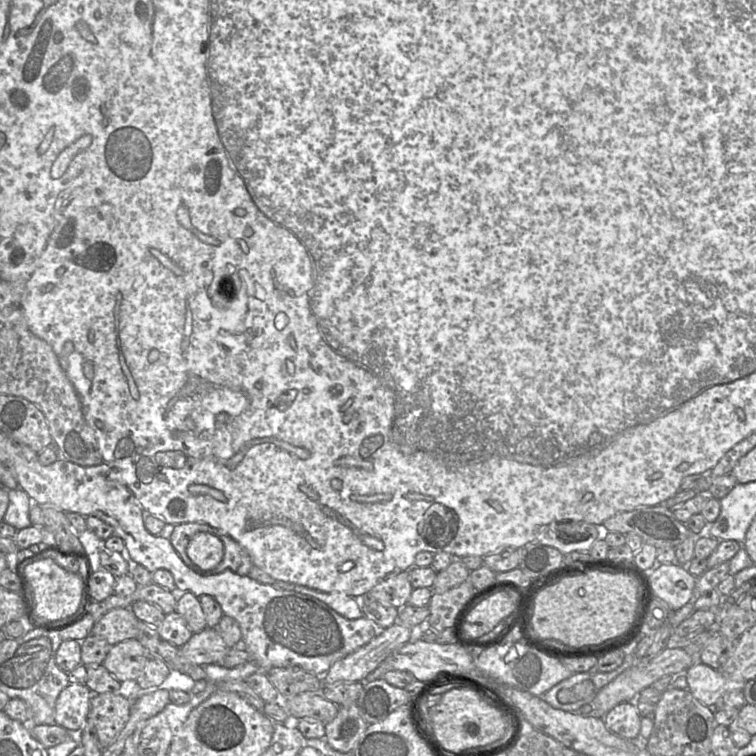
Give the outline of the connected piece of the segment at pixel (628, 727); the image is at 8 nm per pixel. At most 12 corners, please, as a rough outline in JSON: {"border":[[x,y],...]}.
{"border":[[622,702],[602,719],[608,730],[632,740],[641,718],[633,703]]}

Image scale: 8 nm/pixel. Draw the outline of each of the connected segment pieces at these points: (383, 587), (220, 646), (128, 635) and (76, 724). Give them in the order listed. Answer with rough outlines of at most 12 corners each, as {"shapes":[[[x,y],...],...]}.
{"shapes":[[[408,572],[376,584],[366,596],[401,609],[412,591]],[[217,628],[193,634],[179,648],[200,666],[221,662],[230,649]],[[115,608],[94,624],[91,635],[113,646],[136,639],[130,608]],[[69,683],[57,698],[55,723],[81,732],[93,695]]]}

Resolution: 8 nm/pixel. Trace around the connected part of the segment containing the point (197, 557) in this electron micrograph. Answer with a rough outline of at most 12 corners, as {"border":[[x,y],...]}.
{"border":[[197,533],[187,554],[202,570],[223,560],[224,545],[215,534]]}

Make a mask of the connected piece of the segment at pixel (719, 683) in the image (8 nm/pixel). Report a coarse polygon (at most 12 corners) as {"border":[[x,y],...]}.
{"border":[[694,663],[686,671],[688,689],[711,707],[723,694],[742,691],[732,680]]}

